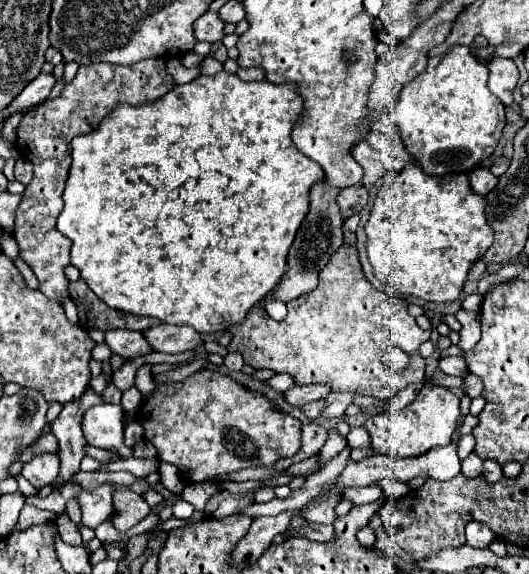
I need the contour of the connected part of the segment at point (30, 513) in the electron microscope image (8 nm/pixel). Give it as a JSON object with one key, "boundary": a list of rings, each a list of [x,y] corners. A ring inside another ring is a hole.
{"boundary":[[[26,504],[20,512],[20,520],[18,520],[18,526],[16,530],[20,528],[28,528],[28,526],[34,526],[34,524],[42,524],[42,522],[54,522],[56,514],[54,512],[48,512],[48,510],[40,510],[32,504]]]}

